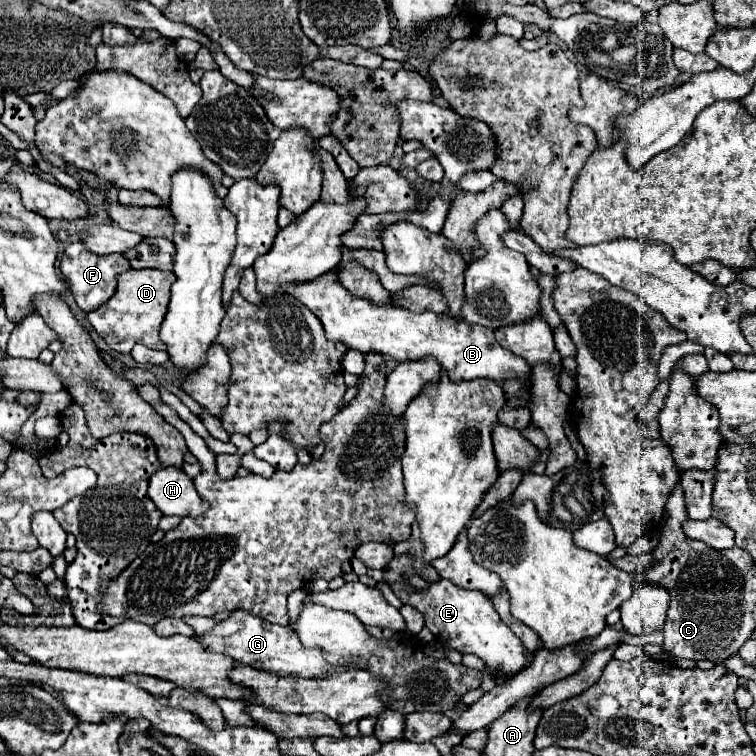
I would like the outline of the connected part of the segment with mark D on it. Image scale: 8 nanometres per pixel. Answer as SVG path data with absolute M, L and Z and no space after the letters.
M129 269L125 273L119 273L119 285L115 289L115 295L105 305L89 313L93 329L107 341L107 345L115 353L131 353L133 345L137 343L143 343L153 349L165 349L165 345L159 339L159 327L167 313L169 289L173 281L173 271Z

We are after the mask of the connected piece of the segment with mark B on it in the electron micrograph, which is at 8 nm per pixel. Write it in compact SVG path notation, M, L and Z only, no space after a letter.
M335 271L305 283L285 283L283 291L301 301L319 317L329 341L341 341L351 349L359 349L361 353L375 351L397 361L435 357L453 381L477 377L505 381L523 377L529 371L525 359L505 351L497 343L491 329L467 323L463 319L453 319L449 315L437 315L433 311L413 313L395 303L395 295L391 295L387 305L375 305L367 299L351 295L335 277Z

